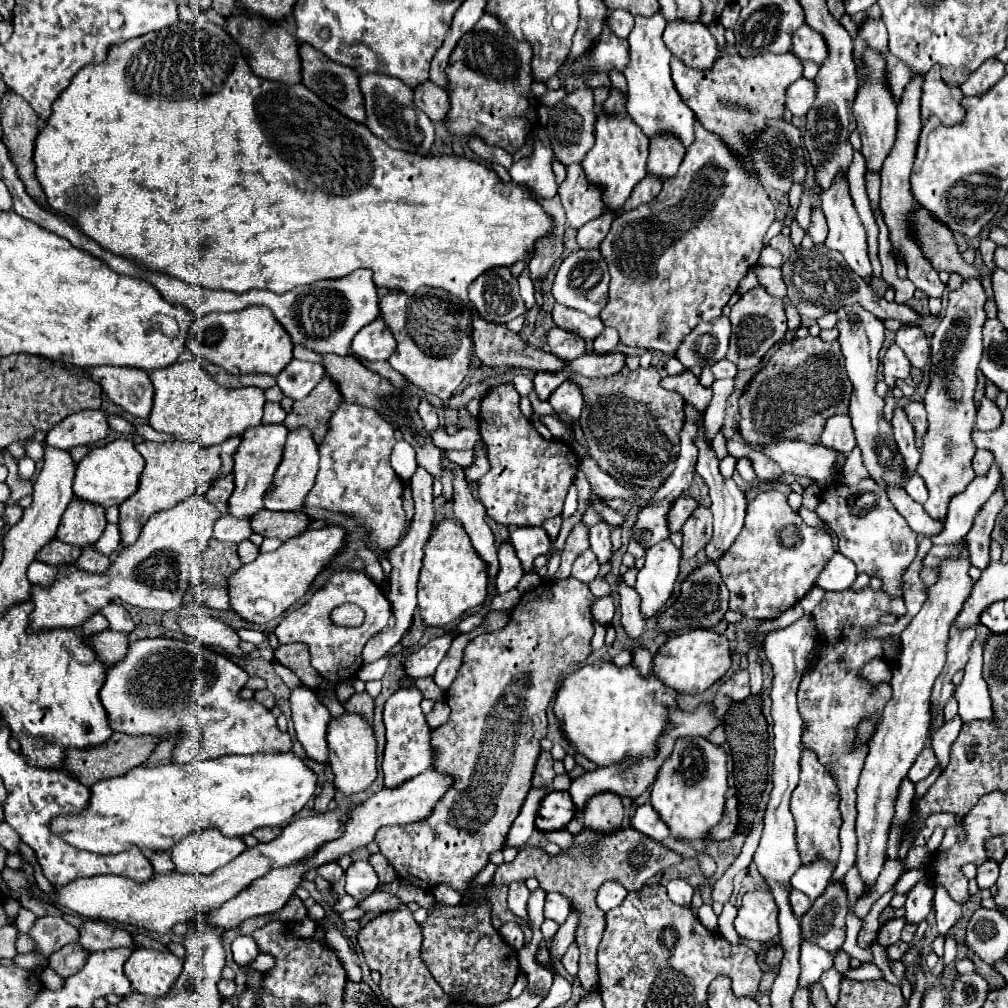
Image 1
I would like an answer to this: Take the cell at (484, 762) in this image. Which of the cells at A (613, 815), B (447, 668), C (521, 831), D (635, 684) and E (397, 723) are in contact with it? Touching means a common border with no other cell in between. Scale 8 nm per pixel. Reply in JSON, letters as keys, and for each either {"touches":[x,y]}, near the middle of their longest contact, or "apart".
{"A":"apart","B":{"touches":[462,658]},"C":{"touches":[517,816]},"D":{"touches":[564,675]},"E":{"touches":[435,748]}}

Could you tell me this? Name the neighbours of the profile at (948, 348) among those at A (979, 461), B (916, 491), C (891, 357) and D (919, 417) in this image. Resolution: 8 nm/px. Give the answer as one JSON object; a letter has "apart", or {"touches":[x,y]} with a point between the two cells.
{"A":{"touches":[971,462]},"B":{"touches":[924,484]},"C":"apart","D":{"touches":[927,423]}}

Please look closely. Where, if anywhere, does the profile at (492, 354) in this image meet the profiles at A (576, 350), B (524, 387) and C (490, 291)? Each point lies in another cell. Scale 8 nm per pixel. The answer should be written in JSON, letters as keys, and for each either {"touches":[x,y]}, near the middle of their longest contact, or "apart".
{"A":{"touches":[557,356]},"B":{"touches":[524,371]},"C":{"touches":[486,319]}}

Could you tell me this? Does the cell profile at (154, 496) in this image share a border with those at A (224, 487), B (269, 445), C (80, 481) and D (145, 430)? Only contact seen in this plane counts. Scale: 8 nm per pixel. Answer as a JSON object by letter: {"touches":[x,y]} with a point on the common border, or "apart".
{"A":{"touches":[216,481]},"B":{"touches":[234,453]},"C":{"touches":[140,475]},"D":{"touches":[157,441]}}

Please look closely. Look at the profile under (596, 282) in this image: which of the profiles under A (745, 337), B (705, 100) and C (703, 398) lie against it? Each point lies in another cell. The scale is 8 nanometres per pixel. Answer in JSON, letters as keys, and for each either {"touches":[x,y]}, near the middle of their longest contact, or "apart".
{"A":"apart","B":"apart","C":"apart"}

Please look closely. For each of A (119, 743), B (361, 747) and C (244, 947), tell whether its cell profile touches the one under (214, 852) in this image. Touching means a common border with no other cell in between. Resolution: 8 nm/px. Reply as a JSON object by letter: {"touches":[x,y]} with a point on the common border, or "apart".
{"A":"apart","B":"apart","C":"apart"}

